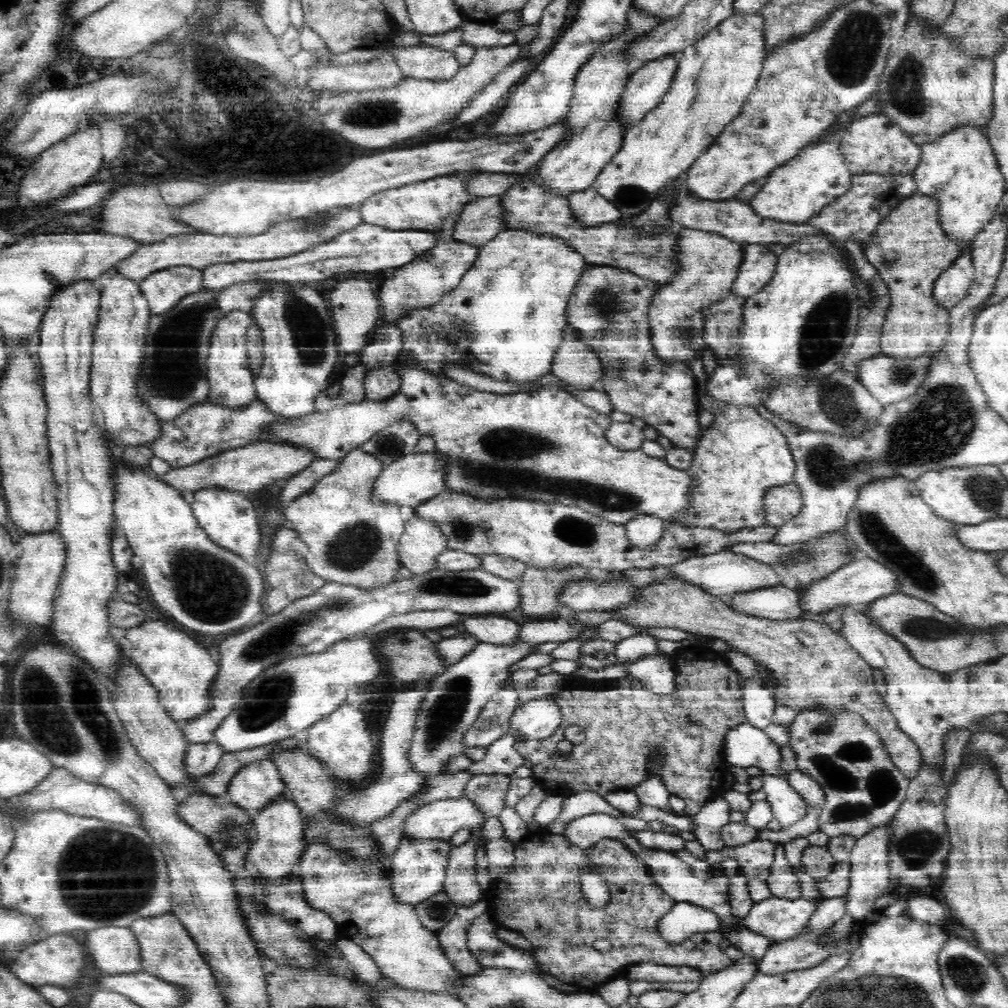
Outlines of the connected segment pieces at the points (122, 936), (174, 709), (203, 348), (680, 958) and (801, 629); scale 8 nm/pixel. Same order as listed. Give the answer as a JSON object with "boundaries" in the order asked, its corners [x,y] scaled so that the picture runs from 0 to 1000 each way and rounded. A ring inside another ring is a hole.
{"boundaries":[[[[103,918],[85,927],[86,943],[95,958],[107,967],[140,962],[140,938],[129,920]]],[[[143,616],[141,620],[125,624],[119,641],[125,651],[140,664],[140,668],[157,684],[160,698],[171,714],[180,716],[187,712],[198,711],[209,702],[209,679],[216,669],[214,657],[206,645],[198,641],[190,631],[167,623],[161,616]]],[[[257,279],[230,282],[216,290],[202,286],[181,295],[167,310],[150,312],[136,387],[142,403],[157,419],[173,417],[186,405],[204,399],[208,389],[204,358],[212,324],[227,310],[248,311],[252,306],[252,296],[260,294],[260,290],[261,284]]],[[[540,823],[525,826],[511,837],[510,857],[506,859],[502,868],[489,873],[481,890],[485,893],[483,906],[490,917],[493,917],[494,921],[509,923],[523,931],[538,963],[560,974],[569,974],[569,972],[595,974],[601,968],[605,968],[607,962],[613,964],[625,956],[635,956],[635,954],[691,960],[695,964],[695,970],[698,971],[727,954],[713,939],[715,933],[713,924],[690,925],[683,933],[677,933],[673,937],[670,935],[665,937],[664,933],[656,930],[656,926],[652,925],[656,909],[670,898],[671,893],[650,877],[640,855],[613,832],[598,831],[587,842],[575,842],[571,841],[571,838],[558,837],[558,829],[544,829],[544,825]],[[581,863],[593,864],[593,868],[597,868],[597,872],[601,874],[601,880],[605,880],[607,895],[599,903],[587,903],[577,893],[580,890],[575,869]],[[593,931],[605,933],[607,939],[603,944],[597,946],[589,940],[589,935]]],[[[665,573],[663,576],[655,576],[653,580],[646,580],[637,584],[637,593],[631,599],[621,599],[617,603],[609,603],[605,607],[611,607],[618,619],[629,623],[671,623],[679,625],[683,629],[697,630],[706,635],[713,634],[722,638],[726,646],[739,649],[749,659],[759,663],[769,679],[770,697],[781,700],[791,707],[806,705],[807,703],[819,703],[819,705],[837,705],[837,707],[851,707],[865,724],[868,724],[880,742],[882,751],[890,760],[890,763],[898,768],[902,774],[911,770],[914,762],[914,745],[910,738],[891,722],[890,714],[883,707],[878,692],[874,692],[867,683],[867,664],[843,642],[841,635],[835,628],[826,627],[815,615],[812,614],[782,614],[764,615],[761,613],[742,611],[728,607],[709,590],[700,588],[691,580],[677,576],[673,573]]]]}

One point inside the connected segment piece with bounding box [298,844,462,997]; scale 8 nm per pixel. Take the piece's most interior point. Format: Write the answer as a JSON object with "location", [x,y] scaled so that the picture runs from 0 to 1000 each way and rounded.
{"location":[352,886]}

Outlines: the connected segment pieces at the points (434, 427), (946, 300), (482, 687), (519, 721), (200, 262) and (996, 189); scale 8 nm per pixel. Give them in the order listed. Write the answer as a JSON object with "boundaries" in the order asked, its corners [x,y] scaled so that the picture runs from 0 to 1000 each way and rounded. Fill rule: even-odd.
{"boundaries":[[[[400,353],[400,357],[395,357],[395,361],[390,363],[393,370],[397,372],[398,385],[390,394],[383,397],[368,398],[361,396],[354,400],[342,401],[339,403],[329,404],[324,409],[313,409],[306,413],[298,413],[292,417],[271,421],[264,428],[260,428],[257,437],[270,438],[282,437],[288,440],[306,441],[311,445],[311,452],[314,455],[327,455],[336,457],[337,454],[343,452],[347,446],[359,442],[361,438],[367,437],[373,429],[389,423],[391,419],[397,417],[406,417],[419,433],[428,433],[432,438],[434,448],[440,448],[441,452],[445,452],[444,464],[441,466],[441,484],[450,484],[450,488],[466,488],[465,492],[478,492],[478,496],[486,496],[486,492],[522,492],[522,496],[537,496],[538,498],[555,497],[558,500],[569,501],[573,504],[580,505],[581,508],[588,509],[589,512],[597,513],[609,520],[621,520],[633,511],[651,511],[653,514],[665,518],[671,515],[673,511],[680,510],[684,507],[684,488],[691,482],[691,475],[684,466],[671,466],[667,462],[661,460],[660,455],[648,454],[637,445],[619,446],[611,444],[600,436],[600,427],[606,422],[605,412],[597,411],[589,405],[576,400],[571,393],[565,388],[561,387],[559,383],[540,383],[540,385],[526,385],[520,389],[511,389],[506,391],[492,391],[482,388],[474,388],[470,385],[454,381],[450,377],[442,373],[431,373],[429,369],[424,369],[422,365],[418,365],[418,361],[414,361],[414,357],[410,357],[410,353]]],[[[958,246],[958,254],[946,266],[938,268],[926,282],[926,297],[937,306],[943,307],[952,301],[964,285],[967,266],[962,250],[963,246]]],[[[534,615],[521,617],[515,631],[506,640],[487,638],[474,639],[461,653],[428,674],[426,686],[415,704],[414,721],[411,721],[406,740],[406,754],[410,762],[419,770],[430,772],[440,767],[440,760],[446,752],[460,749],[460,728],[466,722],[482,698],[490,693],[490,688],[505,673],[504,663],[524,649],[530,649],[538,639],[563,637],[563,635],[588,636],[587,627],[577,623],[577,619],[567,619],[563,615]]],[[[550,692],[533,693],[514,701],[506,711],[506,727],[510,724],[521,734],[538,734],[548,730],[558,716],[558,706]]],[[[355,204],[331,206],[331,210],[326,210],[326,207],[313,210],[309,214],[302,214],[301,216],[292,216],[290,218],[278,219],[272,222],[268,229],[261,232],[247,233],[247,234],[215,234],[209,231],[196,230],[196,232],[182,232],[177,235],[167,235],[166,238],[153,240],[153,242],[139,243],[127,256],[120,258],[112,264],[121,274],[128,275],[129,278],[136,279],[140,282],[145,274],[149,274],[151,270],[161,268],[173,264],[188,264],[190,266],[201,267],[211,262],[229,261],[236,259],[255,259],[255,258],[270,258],[282,256],[285,254],[295,253],[307,246],[313,245],[317,242],[327,240],[339,233],[339,230],[350,229],[351,226],[357,224],[359,221],[358,209]]],[[[952,124],[931,135],[931,139],[917,143],[913,146],[915,158],[906,171],[909,192],[931,194],[931,202],[935,202],[935,226],[942,234],[958,238],[958,242],[965,242],[968,232],[987,216],[990,202],[999,189],[984,144],[978,132],[969,126]]]]}

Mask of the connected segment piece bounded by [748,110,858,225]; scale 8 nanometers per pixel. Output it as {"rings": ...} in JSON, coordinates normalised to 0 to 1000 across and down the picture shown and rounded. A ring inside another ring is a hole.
{"rings":[[[847,109],[837,111],[836,115],[829,117],[820,129],[820,136],[802,143],[789,157],[768,167],[760,175],[760,183],[757,183],[748,196],[742,200],[750,213],[760,218],[799,222],[811,214],[825,198],[835,194],[843,187],[846,173],[833,151],[834,134],[837,127],[850,115],[851,112],[847,112]]]}

